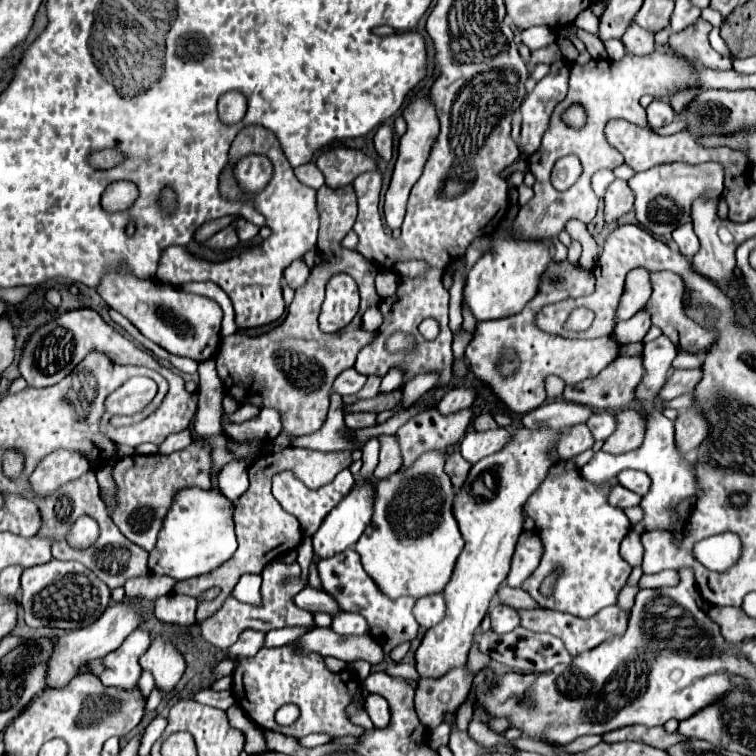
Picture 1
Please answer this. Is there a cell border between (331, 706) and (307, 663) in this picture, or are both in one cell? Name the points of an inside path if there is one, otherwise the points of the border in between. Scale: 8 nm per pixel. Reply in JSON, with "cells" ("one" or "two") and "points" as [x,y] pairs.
{"cells":"one","points":[[325,696],[319,682]]}

